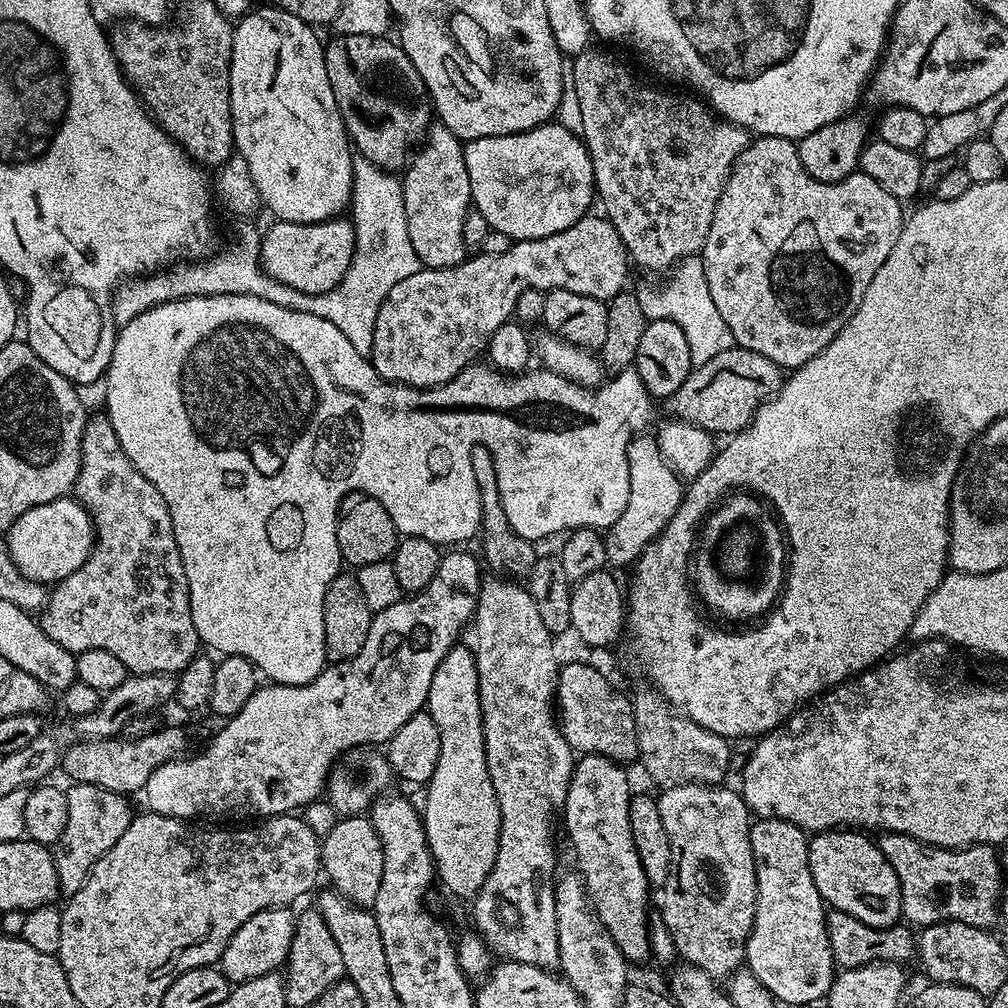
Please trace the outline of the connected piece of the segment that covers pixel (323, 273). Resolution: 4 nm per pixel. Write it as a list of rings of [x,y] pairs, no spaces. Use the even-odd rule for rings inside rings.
[[[333,218],[321,224],[291,224],[276,220],[268,229],[263,229],[258,259],[270,278],[304,294],[320,295],[334,290],[342,282],[354,252],[355,226],[351,219]]]

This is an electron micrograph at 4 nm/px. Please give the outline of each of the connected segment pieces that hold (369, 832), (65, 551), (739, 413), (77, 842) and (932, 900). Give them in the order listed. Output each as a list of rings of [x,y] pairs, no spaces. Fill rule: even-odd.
[[[364,814],[337,819],[334,830],[322,837],[320,866],[335,891],[357,906],[371,909],[378,898],[378,886],[382,886],[384,873],[382,842],[371,819]]]
[[[61,498],[26,510],[26,514],[22,514],[8,527],[6,539],[8,553],[17,570],[27,580],[52,586],[74,574],[74,570],[86,562],[92,552],[94,533],[88,511],[79,500]]]
[[[733,346],[710,358],[710,362],[693,367],[686,382],[682,382],[682,386],[678,386],[678,390],[667,397],[667,415],[713,434],[735,434],[751,422],[752,415],[762,404],[779,392],[781,383],[782,369],[770,362],[770,358],[754,354],[754,350]]]
[[[73,783],[71,787],[67,789],[66,830],[62,830],[62,838],[54,846],[60,896],[64,898],[78,894],[98,858],[126,834],[126,826],[130,826],[134,815],[134,809],[128,805],[129,797],[123,792],[89,784]]]
[[[897,832],[883,833],[878,843],[890,866],[894,866],[894,874],[898,874],[900,911],[909,925],[927,926],[957,920],[966,922],[966,926],[991,929],[997,923],[1005,873],[993,845],[939,848]]]

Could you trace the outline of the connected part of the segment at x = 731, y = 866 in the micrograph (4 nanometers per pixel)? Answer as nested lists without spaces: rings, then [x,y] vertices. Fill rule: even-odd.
[[[675,784],[673,788],[665,788],[656,800],[658,814],[662,814],[662,827],[666,829],[666,838],[670,838],[670,874],[662,886],[664,892],[660,896],[658,911],[665,920],[666,926],[672,935],[677,957],[683,963],[693,964],[713,978],[727,978],[745,963],[744,946],[748,942],[748,935],[752,932],[752,923],[756,917],[756,863],[750,846],[750,813],[744,797],[735,787],[713,786],[710,784]]]

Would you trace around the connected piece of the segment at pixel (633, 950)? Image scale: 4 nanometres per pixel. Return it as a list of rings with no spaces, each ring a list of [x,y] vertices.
[[[581,755],[575,761],[570,778],[568,793],[564,799],[562,817],[564,828],[568,831],[568,840],[576,851],[578,875],[587,892],[587,902],[596,917],[597,923],[608,932],[628,962],[648,960],[648,891],[650,885],[642,862],[638,858],[638,850],[634,846],[634,834],[630,834],[630,802],[634,789],[628,785],[628,776],[619,763],[605,756]]]

